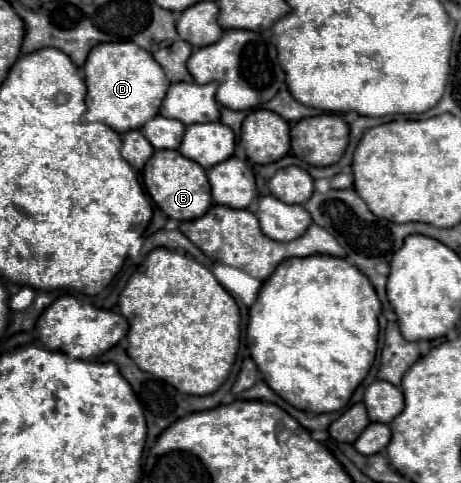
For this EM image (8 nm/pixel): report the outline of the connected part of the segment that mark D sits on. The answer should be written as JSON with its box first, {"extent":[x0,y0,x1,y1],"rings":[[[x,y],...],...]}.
{"extent":[85,41,169,133],"rings":[[[121,41],[99,43],[91,49],[85,63],[85,87],[85,119],[105,123],[117,133],[127,133],[131,129],[141,129],[159,113],[161,101],[169,89],[169,81],[161,65],[145,49],[141,49],[133,41]]]}

